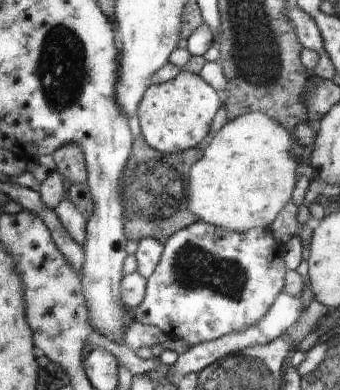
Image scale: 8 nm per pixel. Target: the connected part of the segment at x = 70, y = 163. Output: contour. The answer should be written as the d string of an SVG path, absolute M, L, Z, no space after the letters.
M68 143L54 151L56 172L60 173L67 185L74 183L87 183L87 168L85 153L78 143Z

